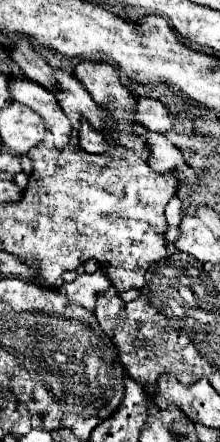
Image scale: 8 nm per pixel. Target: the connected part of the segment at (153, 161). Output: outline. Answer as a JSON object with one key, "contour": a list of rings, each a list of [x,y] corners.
{"contour":[[[134,124],[134,134],[136,136],[144,136],[148,148],[146,148],[146,162],[154,172],[178,172],[178,176],[184,176],[192,182],[196,182],[196,172],[184,162],[182,152],[172,146],[166,136],[162,134],[154,134],[150,130],[146,130],[140,124]]]}

